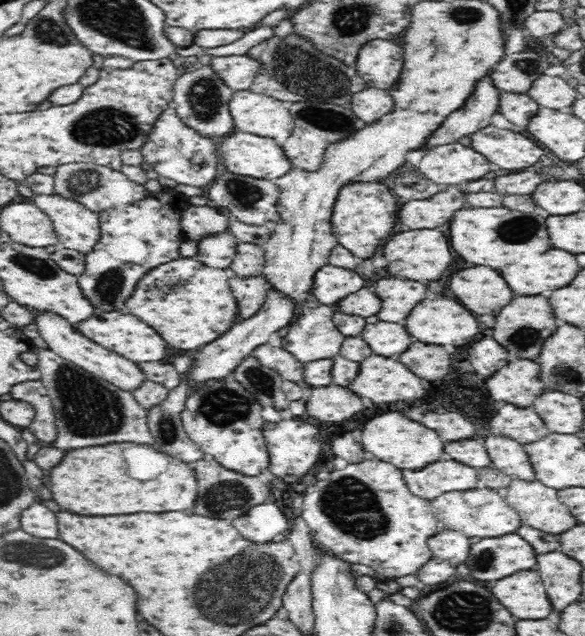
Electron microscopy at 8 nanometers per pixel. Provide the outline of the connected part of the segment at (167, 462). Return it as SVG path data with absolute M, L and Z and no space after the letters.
M129 443L130 446L122 446L122 444L110 444L110 446L94 446L94 448L80 448L76 452L68 452L66 456L63 456L62 462L58 463L51 469L50 472L50 490L52 498L58 504L60 504L63 510L68 512L76 512L76 515L90 514L90 516L108 516L108 514L122 514L126 510L126 514L136 514L136 512L172 512L172 510L190 510L194 508L196 500L198 500L199 487L198 481L191 464L170 456L165 452L158 452L152 448L153 445L144 444L144 446L138 446L136 443Z

